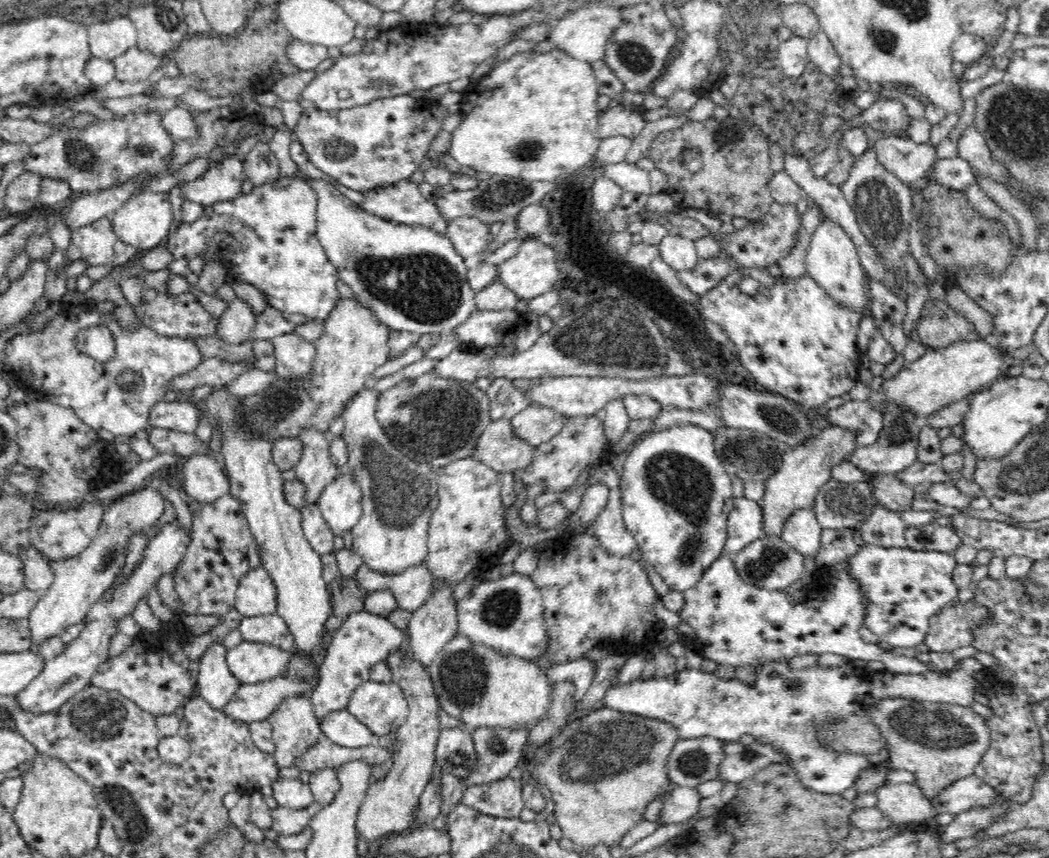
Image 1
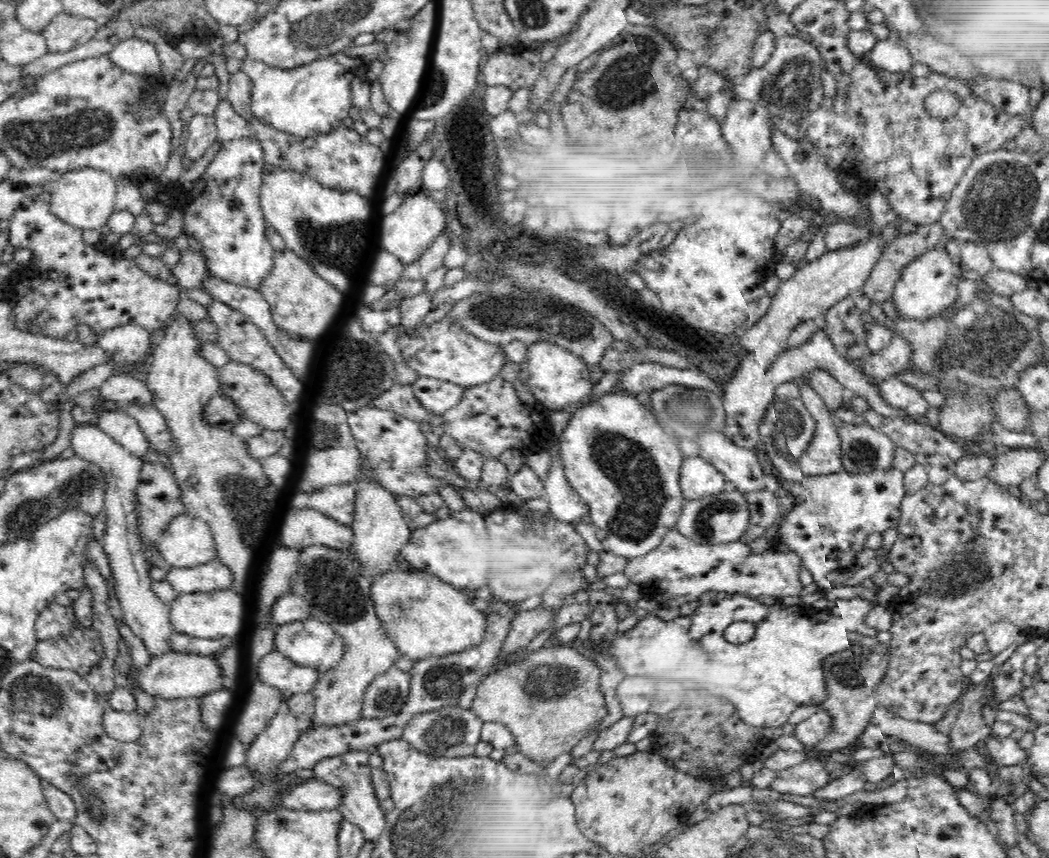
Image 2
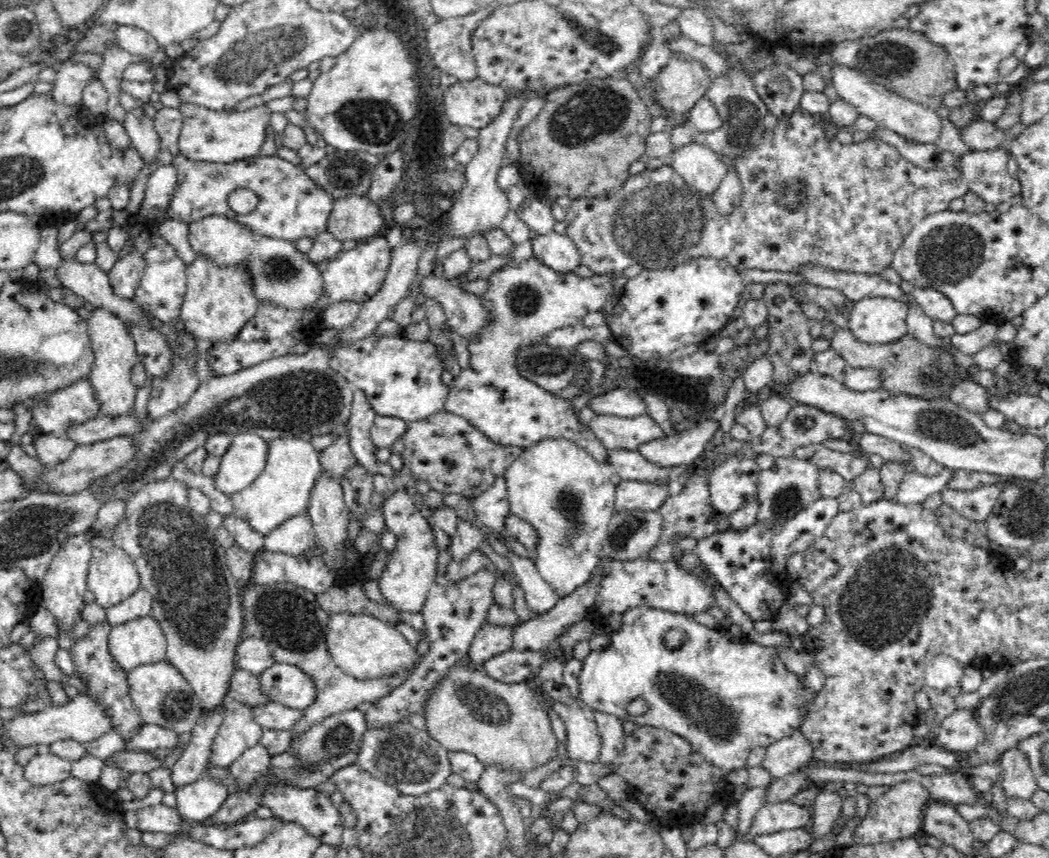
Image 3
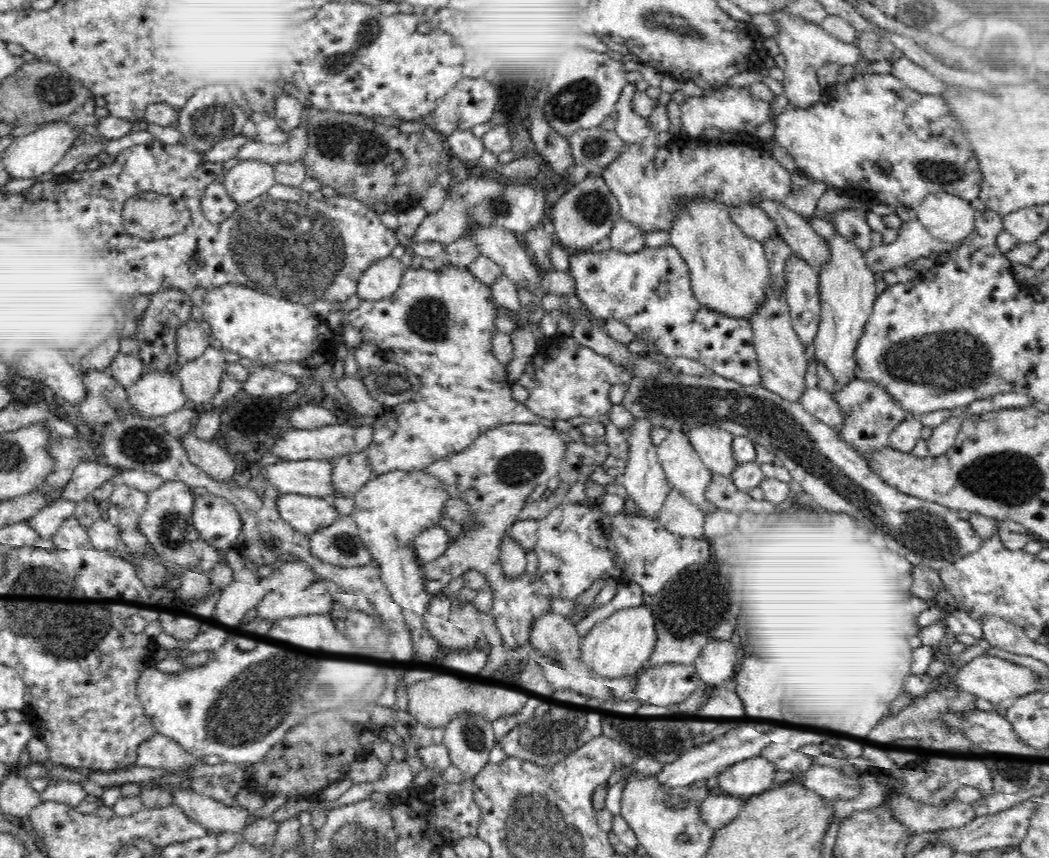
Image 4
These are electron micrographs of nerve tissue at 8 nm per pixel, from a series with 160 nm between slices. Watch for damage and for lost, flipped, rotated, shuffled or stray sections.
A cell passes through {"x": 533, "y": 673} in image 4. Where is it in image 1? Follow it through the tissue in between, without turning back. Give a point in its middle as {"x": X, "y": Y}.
{"x": 606, "y": 774}

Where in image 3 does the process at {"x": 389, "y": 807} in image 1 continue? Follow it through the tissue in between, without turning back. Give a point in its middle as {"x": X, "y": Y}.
{"x": 289, "y": 617}

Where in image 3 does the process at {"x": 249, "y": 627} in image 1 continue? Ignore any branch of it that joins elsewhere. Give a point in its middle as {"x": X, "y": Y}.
{"x": 139, "y": 605}

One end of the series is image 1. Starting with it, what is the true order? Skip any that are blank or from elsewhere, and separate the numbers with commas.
1, 2, 3, 4

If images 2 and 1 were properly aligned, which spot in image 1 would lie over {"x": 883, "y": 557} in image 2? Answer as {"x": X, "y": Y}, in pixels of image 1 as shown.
{"x": 937, "y": 632}

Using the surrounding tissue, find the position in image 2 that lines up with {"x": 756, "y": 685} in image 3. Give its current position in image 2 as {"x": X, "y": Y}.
{"x": 809, "y": 655}

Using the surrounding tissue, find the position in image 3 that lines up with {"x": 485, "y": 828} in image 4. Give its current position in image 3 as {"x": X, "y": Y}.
{"x": 479, "y": 846}

